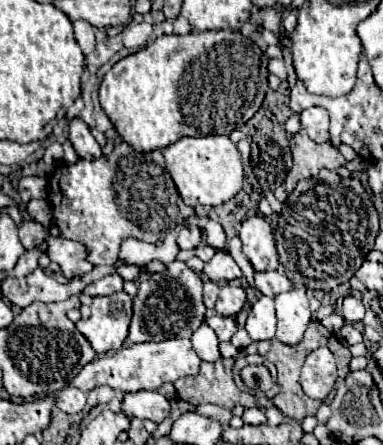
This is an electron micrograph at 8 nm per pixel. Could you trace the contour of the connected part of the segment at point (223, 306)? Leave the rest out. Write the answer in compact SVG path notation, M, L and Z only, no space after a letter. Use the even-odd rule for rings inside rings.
M223 285L221 287L221 293L219 293L219 299L215 303L215 311L219 315L225 315L225 317L233 317L237 315L243 305L245 305L245 299L247 299L247 293L243 287L231 287L231 285Z

